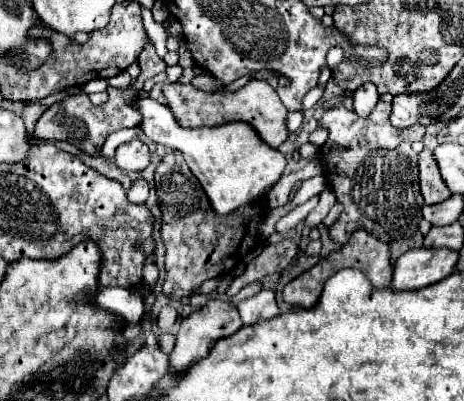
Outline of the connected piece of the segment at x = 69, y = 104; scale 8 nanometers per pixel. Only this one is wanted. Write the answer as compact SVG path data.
M148 39L148 47L144 47L144 51L140 53L138 65L140 65L140 75L138 75L136 83L132 83L126 89L110 87L110 99L104 105L98 105L98 107L92 105L88 95L68 95L60 103L54 103L52 107L48 107L36 123L36 129L34 129L36 139L40 139L40 141L66 141L66 143L78 147L80 151L84 151L86 155L98 157L100 147L104 145L106 137L112 131L140 125L140 111L136 111L136 107L128 107L128 103L132 103L132 99L138 99L138 93L142 91L142 85L146 79L162 73L166 69L164 59L160 59L156 55L154 43L150 39Z

